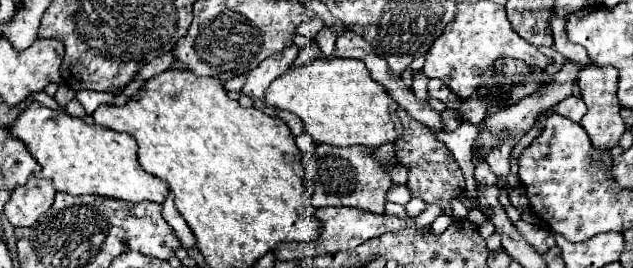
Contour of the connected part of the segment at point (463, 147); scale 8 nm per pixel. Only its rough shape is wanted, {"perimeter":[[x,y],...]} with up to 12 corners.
{"perimeter":[[462,124],[453,132],[430,129],[444,142],[466,180],[466,197],[487,217],[492,211],[476,198],[472,146],[480,124]]}

